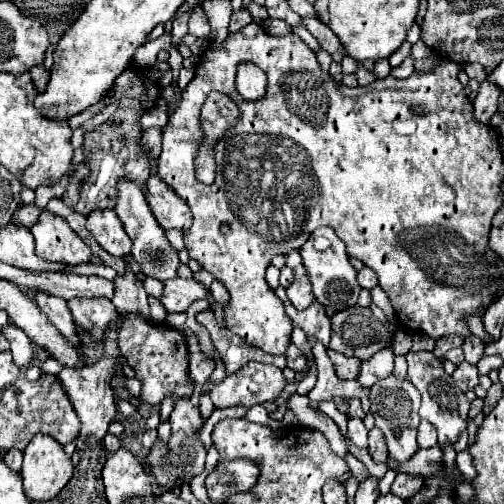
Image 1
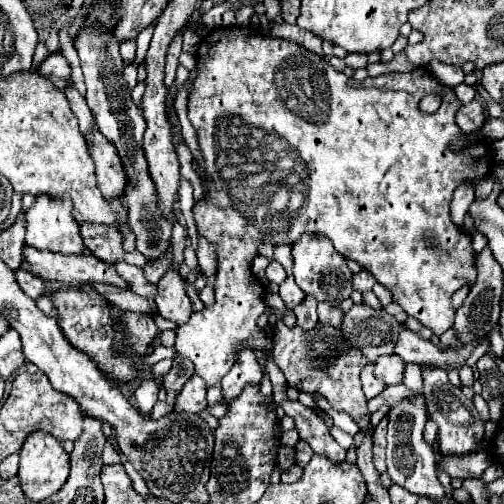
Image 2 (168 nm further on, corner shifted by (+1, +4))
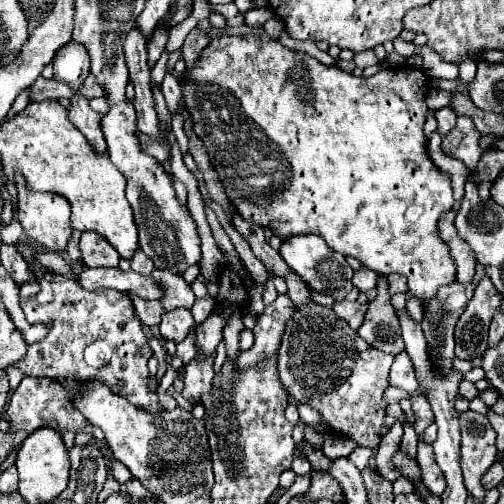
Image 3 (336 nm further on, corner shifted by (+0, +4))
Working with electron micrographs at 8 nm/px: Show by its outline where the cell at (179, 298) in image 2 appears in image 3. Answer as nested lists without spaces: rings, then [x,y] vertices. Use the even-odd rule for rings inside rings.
[[[176,308],[176,310],[166,312],[166,314],[162,316],[160,336],[162,336],[164,340],[172,340],[172,342],[178,344],[178,342],[182,342],[182,340],[188,336],[192,324],[194,324],[194,318],[192,318],[190,310],[186,310],[186,308]]]

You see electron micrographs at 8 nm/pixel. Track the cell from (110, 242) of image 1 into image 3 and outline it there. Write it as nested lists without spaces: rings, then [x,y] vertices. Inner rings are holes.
[[[82,232],[80,262],[90,268],[118,268],[118,252],[94,232]]]

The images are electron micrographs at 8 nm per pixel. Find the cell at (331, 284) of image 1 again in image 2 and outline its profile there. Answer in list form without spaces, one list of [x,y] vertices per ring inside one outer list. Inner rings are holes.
[[[303,234],[295,244],[293,244],[293,276],[299,288],[305,294],[311,294],[319,302],[331,302],[339,304],[345,298],[351,296],[351,270],[345,264],[345,258],[333,248],[333,242],[327,236],[321,234]]]

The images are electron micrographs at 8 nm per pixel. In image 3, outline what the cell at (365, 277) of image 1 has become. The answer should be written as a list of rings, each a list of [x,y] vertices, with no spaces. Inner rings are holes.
[[[360,268],[354,272],[354,286],[360,290],[360,292],[368,292],[376,286],[376,280],[378,280],[378,274],[374,274],[372,270],[368,268]]]

